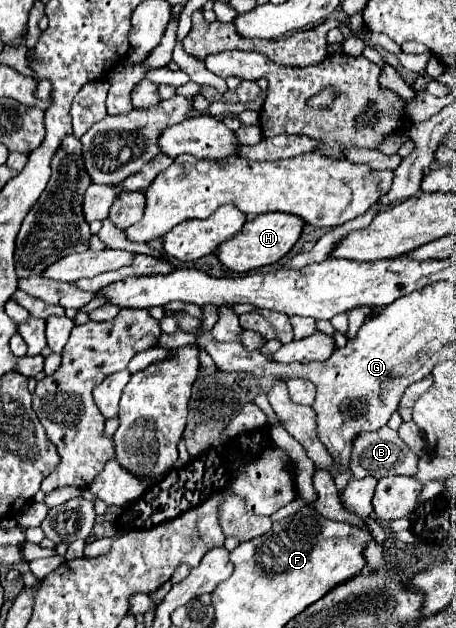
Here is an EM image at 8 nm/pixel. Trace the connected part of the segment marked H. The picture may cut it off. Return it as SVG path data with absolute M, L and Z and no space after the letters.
M263 213L255 219L249 219L241 229L241 233L237 233L237 237L225 241L217 249L217 257L225 267L237 273L247 273L247 271L277 263L299 241L303 227L305 227L305 221L301 221L301 217L295 217L291 213Z

